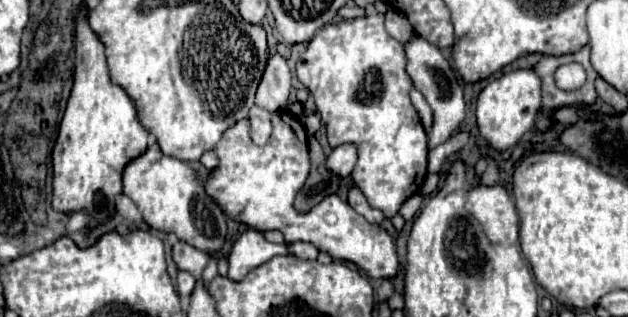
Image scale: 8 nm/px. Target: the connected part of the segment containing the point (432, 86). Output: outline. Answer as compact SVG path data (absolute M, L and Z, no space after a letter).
M414 36L408 44L406 44L406 56L408 56L408 66L406 72L410 74L414 86L424 94L424 98L428 100L432 112L434 112L434 126L428 132L428 148L434 148L442 142L446 142L454 130L458 130L458 126L464 122L466 116L466 108L464 108L464 98L462 98L462 88L456 80L454 70L450 68L448 60L440 54L440 50L426 42L420 36Z

